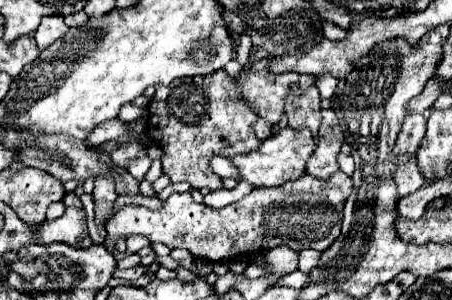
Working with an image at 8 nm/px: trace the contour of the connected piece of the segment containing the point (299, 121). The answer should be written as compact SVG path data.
M316 86L308 88L304 96L288 96L288 104L284 104L284 112L288 116L288 124L296 130L300 128L310 128L314 138L318 138L318 126L322 122L320 116L320 92Z

